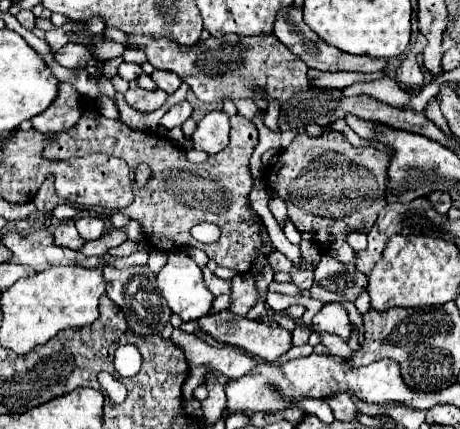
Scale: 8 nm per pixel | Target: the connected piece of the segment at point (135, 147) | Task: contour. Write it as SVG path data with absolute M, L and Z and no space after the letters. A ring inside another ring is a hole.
M83 98L83 116L75 128L51 136L51 144L45 148L43 158L47 160L69 160L89 154L105 152L113 154L129 164L131 170L139 162L153 170L153 178L141 190L135 190L131 206L123 208L123 214L137 220L149 240L157 250L169 252L179 246L197 246L207 252L211 260L219 266L245 274L251 270L259 254L269 256L273 248L265 246L261 240L261 220L249 204L249 192L253 188L253 178L249 172L249 158L257 146L257 128L251 120L243 116L231 116L231 142L219 154L207 158L201 164L187 162L181 148L173 146L169 140L159 140L159 136L133 130L121 120L109 120L101 116ZM199 222L217 224L221 238L215 244L199 244L191 236L191 228Z

